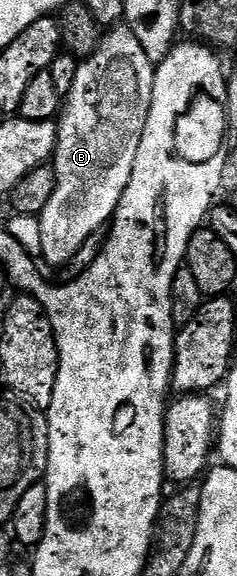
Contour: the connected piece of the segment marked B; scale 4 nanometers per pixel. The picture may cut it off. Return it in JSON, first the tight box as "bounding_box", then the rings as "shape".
{"bounding_box":[39,24,155,267],"shape":[[[125,24],[112,27],[102,37],[97,51],[78,65],[75,84],[71,84],[71,92],[64,95],[63,109],[56,119],[57,147],[51,159],[57,181],[55,192],[39,216],[42,234],[40,257],[46,267],[68,267],[75,252],[83,248],[87,236],[98,233],[117,210],[119,200],[131,180],[135,156],[139,156],[143,128],[147,128],[147,116],[151,112],[153,99],[154,69],[155,63],[147,56],[143,44],[139,44],[133,31]]]}

